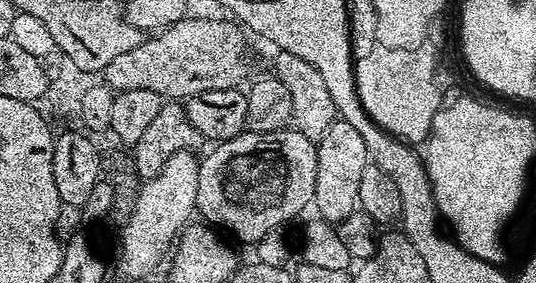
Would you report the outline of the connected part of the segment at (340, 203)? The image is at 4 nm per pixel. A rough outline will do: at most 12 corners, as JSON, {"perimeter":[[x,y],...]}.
{"perimeter":[[334,119],[317,141],[313,207],[337,225],[359,211],[371,163],[364,138]]}

